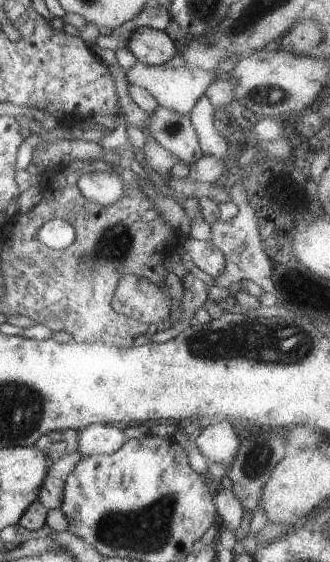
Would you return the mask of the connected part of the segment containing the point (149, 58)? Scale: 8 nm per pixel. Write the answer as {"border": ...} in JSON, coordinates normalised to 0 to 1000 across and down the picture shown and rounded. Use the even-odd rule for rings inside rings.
{"border":[[[448,48],[415,50],[391,60],[382,85],[409,103],[452,117],[485,117],[539,96],[530,77],[500,53]]]}

